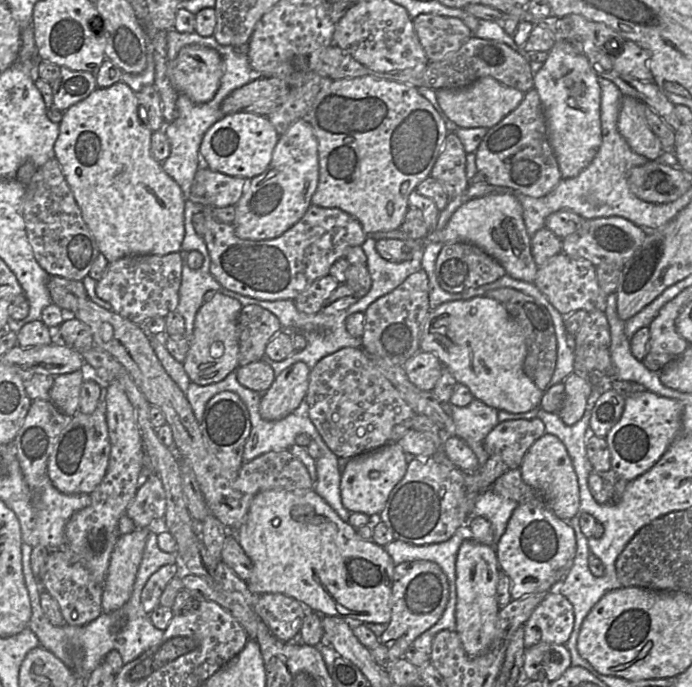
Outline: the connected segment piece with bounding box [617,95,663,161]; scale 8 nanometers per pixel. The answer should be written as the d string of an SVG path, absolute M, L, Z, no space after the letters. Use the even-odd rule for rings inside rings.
M623 96L617 128L630 148L637 154L657 160L663 152L658 137L649 127L644 108L647 104L632 96Z

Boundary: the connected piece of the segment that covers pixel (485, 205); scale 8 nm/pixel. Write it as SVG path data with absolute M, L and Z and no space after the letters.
M514 193L488 194L461 205L442 230L430 231L425 242L467 242L495 259L513 279L533 283L537 265L531 254L531 237L523 220L522 206Z

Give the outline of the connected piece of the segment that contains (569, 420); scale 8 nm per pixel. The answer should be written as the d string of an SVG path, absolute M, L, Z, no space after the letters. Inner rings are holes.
M572 373L563 382L565 399L558 415L568 426L576 424L583 416L592 392L590 375Z

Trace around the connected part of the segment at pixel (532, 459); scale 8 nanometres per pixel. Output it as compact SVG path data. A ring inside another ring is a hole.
M544 434L536 440L524 455L520 464L522 481L535 489L547 507L557 518L569 521L578 516L579 486L571 459L564 444L552 434Z

